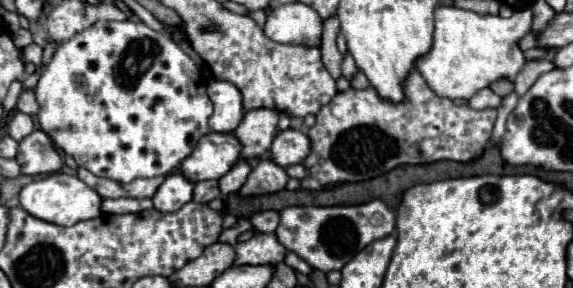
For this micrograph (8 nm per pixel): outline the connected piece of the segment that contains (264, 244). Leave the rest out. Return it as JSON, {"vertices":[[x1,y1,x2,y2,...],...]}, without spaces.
{"vertices":[[254,233,246,243,236,245,236,263,234,265,278,265,284,261,288,249,278,241,276,235]]}

